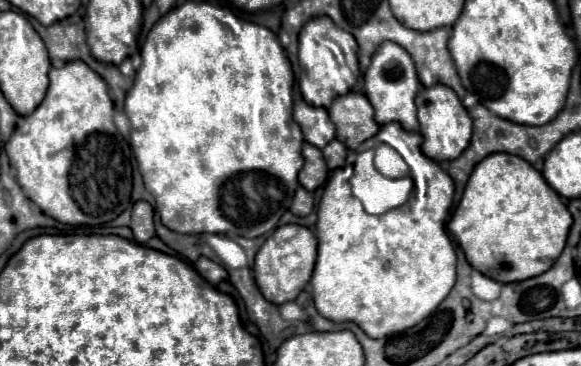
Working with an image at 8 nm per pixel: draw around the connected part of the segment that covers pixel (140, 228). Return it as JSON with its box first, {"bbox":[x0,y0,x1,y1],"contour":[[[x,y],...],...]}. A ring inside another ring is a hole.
{"bbox":[131,202,155,244],"contour":[[[135,202],[133,216],[131,216],[131,230],[139,244],[145,244],[149,238],[155,236],[153,226],[153,206],[149,202]]]}

